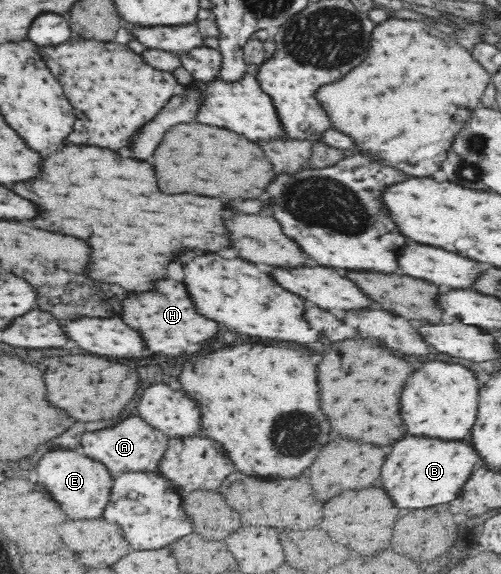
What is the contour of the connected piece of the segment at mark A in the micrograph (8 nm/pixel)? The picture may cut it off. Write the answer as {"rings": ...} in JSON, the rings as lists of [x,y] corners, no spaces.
{"rings":[[[125,418],[113,428],[103,428],[97,432],[85,432],[83,434],[83,452],[85,456],[101,462],[111,474],[121,472],[155,472],[163,452],[167,448],[167,436],[161,430],[153,430],[147,422],[141,418]]]}

